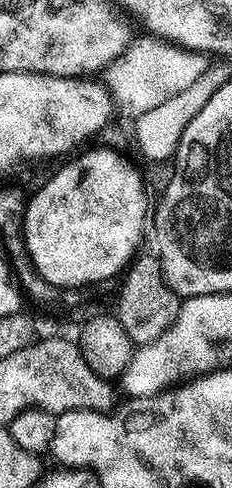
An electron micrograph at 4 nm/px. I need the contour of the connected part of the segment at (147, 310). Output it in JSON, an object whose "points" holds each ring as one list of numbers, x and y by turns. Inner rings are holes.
{"points":[[141,252,122,274,120,287,115,290,116,309,114,315,122,323,126,335,130,335,133,346,139,347,158,339,172,326,180,310,181,298,168,286,155,252]]}

